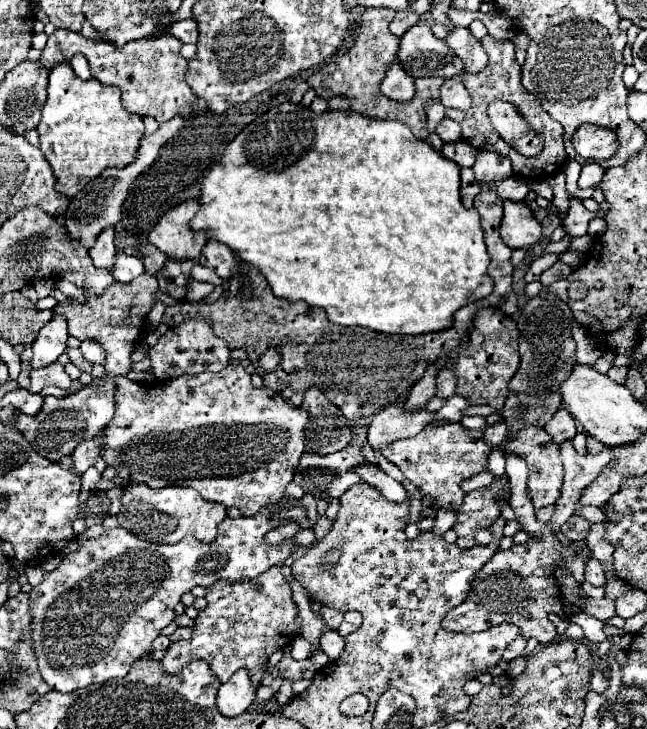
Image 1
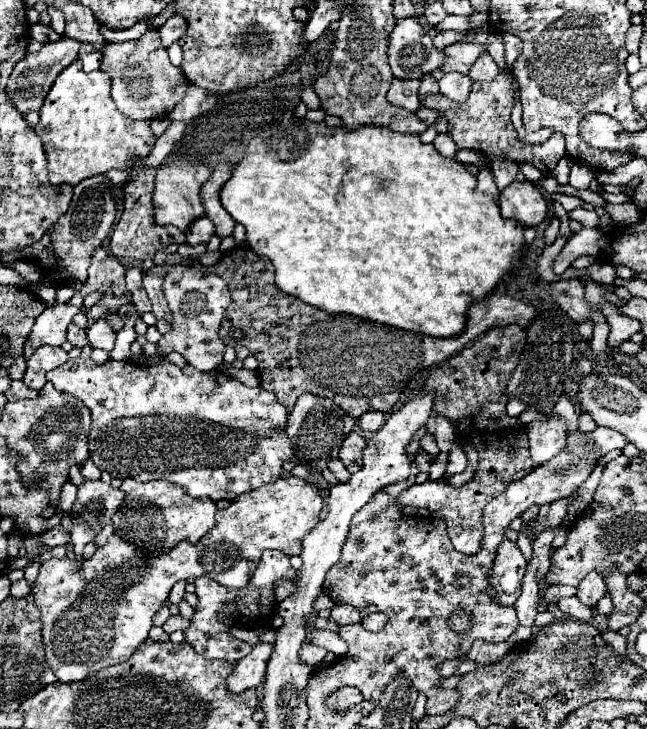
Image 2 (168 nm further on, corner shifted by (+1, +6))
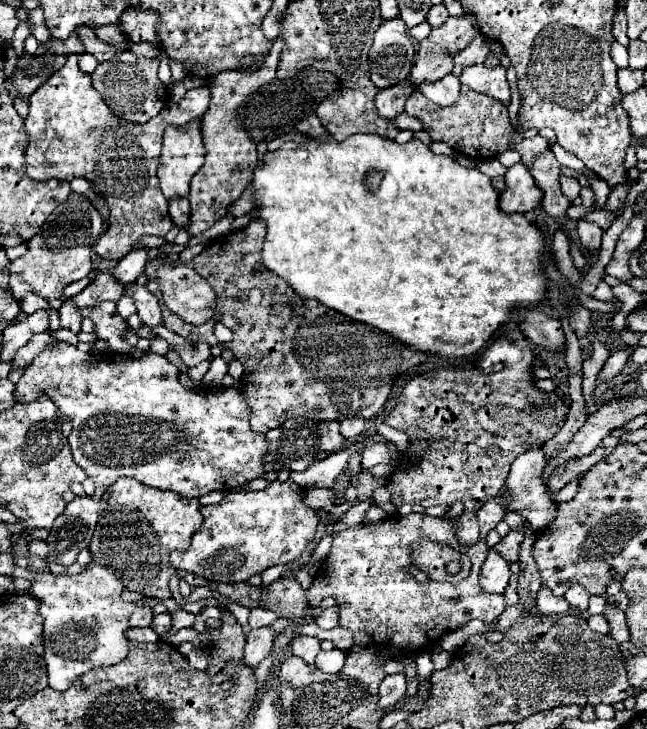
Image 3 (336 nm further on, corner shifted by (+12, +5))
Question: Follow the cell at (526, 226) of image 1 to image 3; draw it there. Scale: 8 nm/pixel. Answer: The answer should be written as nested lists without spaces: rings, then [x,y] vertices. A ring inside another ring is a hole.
[[[524,164],[508,168],[504,178],[506,178],[506,190],[500,194],[498,202],[504,214],[526,214],[542,202],[544,192],[536,186],[534,178],[530,176]]]

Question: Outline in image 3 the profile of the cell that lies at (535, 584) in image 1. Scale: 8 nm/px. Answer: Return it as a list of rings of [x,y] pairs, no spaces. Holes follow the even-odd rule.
[[[490,548],[486,562],[482,564],[482,574],[480,574],[480,586],[486,592],[494,594],[504,594],[508,580],[510,580],[510,562],[506,562],[494,548]]]

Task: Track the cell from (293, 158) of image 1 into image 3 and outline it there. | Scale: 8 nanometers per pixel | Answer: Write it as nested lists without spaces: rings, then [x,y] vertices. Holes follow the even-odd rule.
[[[352,134],[344,142],[284,142],[282,148],[276,152],[266,152],[262,162],[252,170],[252,180],[248,184],[254,196],[254,212],[250,222],[260,220],[266,224],[266,238],[264,238],[264,266],[274,272],[276,276],[284,278],[292,290],[298,292],[302,298],[316,298],[324,306],[364,324],[370,324],[378,330],[400,338],[414,350],[422,352],[436,352],[444,358],[460,358],[470,356],[484,342],[496,332],[496,328],[508,322],[508,312],[514,308],[524,308],[528,304],[538,304],[544,298],[544,276],[540,268],[542,252],[544,252],[544,238],[536,226],[528,224],[522,214],[502,214],[498,210],[498,192],[490,186],[490,178],[482,174],[478,168],[460,166],[450,156],[436,156],[428,146],[420,140],[412,138],[406,144],[398,144],[396,140],[386,140],[384,136],[376,134]],[[368,178],[380,178],[378,186],[370,186]]]

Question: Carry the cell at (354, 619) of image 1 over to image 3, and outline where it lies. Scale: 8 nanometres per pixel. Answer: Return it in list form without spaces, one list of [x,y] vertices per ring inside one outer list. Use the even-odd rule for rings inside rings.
[[[332,606],[332,608],[326,608],[320,612],[320,616],[316,616],[316,624],[322,628],[322,630],[332,630],[338,626],[338,608]]]

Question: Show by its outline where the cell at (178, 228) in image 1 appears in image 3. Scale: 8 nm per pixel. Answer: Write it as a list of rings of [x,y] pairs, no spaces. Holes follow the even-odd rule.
[[[190,122],[182,128],[166,128],[160,166],[158,166],[158,180],[160,180],[160,190],[164,198],[166,200],[186,198],[190,192],[190,178],[200,170],[202,164],[204,164],[204,146],[202,146],[200,126],[196,122]]]

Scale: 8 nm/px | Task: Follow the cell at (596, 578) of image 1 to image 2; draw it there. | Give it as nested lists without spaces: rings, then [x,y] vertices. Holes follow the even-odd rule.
[[[591,571],[577,587],[577,597],[587,605],[587,607],[595,607],[597,601],[605,595],[605,581],[597,571]]]

